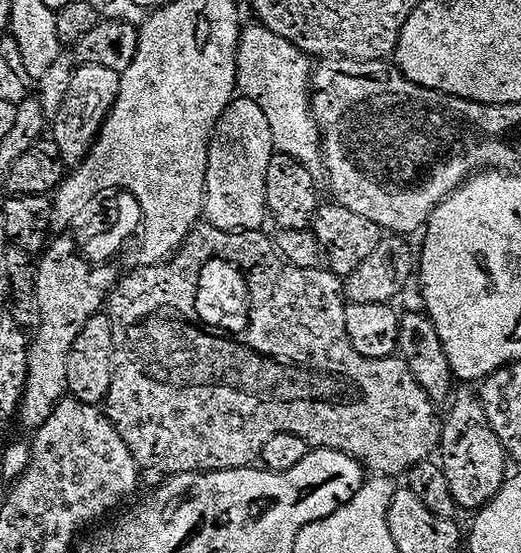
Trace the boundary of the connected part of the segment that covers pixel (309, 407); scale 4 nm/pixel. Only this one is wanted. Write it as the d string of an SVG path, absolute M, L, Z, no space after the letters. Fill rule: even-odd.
M200 223L192 229L191 234L187 236L183 246L178 253L174 254L170 259L157 265L144 265L135 267L135 270L128 275L127 278L120 280L118 284L112 288L109 294L109 316L113 322L114 328L118 330L121 336L117 341L117 352L113 358L115 363L115 372L111 378L111 390L107 393L105 402L105 412L108 418L117 427L119 434L125 439L131 454L138 462L140 470L151 473L160 473L160 478L166 479L176 477L178 473L197 473L200 471L214 471L217 469L246 469L254 466L260 460L265 451L265 443L269 443L269 439L273 439L273 435L278 433L296 433L301 435L312 446L322 447L325 449L340 449L343 453L348 453L353 457L362 461L368 470L371 469L375 473L383 473L387 469L387 473L391 477L395 477L398 473L407 475L415 465L428 460L440 448L440 441L443 433L444 418L439 417L436 403L431 401L425 388L421 387L421 383L414 378L413 371L406 364L403 357L396 355L394 357L373 358L361 355L361 351L357 351L357 347L353 347L353 343L349 339L349 331L343 333L343 316L347 314L347 309L339 309L339 305L348 305L349 301L344 294L344 278L338 274L328 271L326 268L318 267L314 269L302 269L299 266L288 263L281 256L280 250L277 248L276 242L271 241L263 234L263 231L228 231L219 229L216 225L210 223ZM217 253L243 253L245 255L245 263L253 269L267 269L267 275L255 275L259 281L259 277L265 277L265 317L259 315L257 321L253 323L265 323L265 333L267 329L271 329L271 337L259 337L255 333L247 333L245 331L245 321L251 321L253 315L249 311L253 311L255 305L251 305L245 297L243 307L229 315L227 309L217 309L219 313L215 315L205 315L207 307L203 307L205 311L199 311L199 295L201 295L201 287L203 287L203 273L205 269L217 261ZM231 321L241 323L231 327Z

